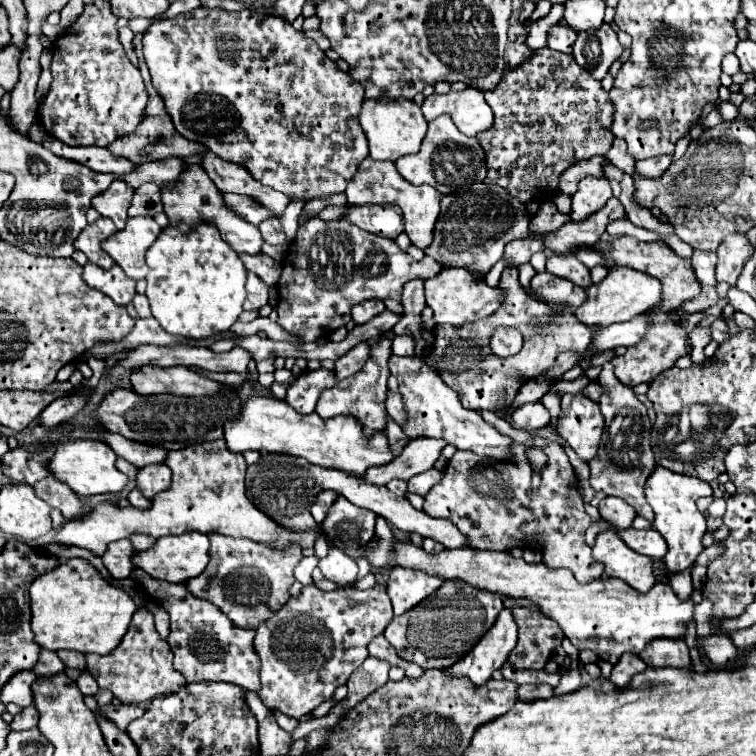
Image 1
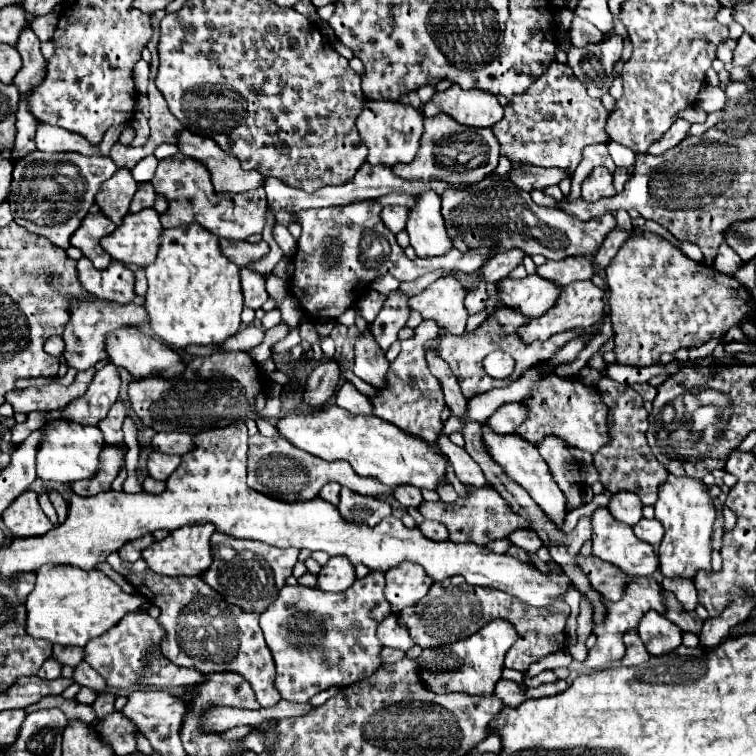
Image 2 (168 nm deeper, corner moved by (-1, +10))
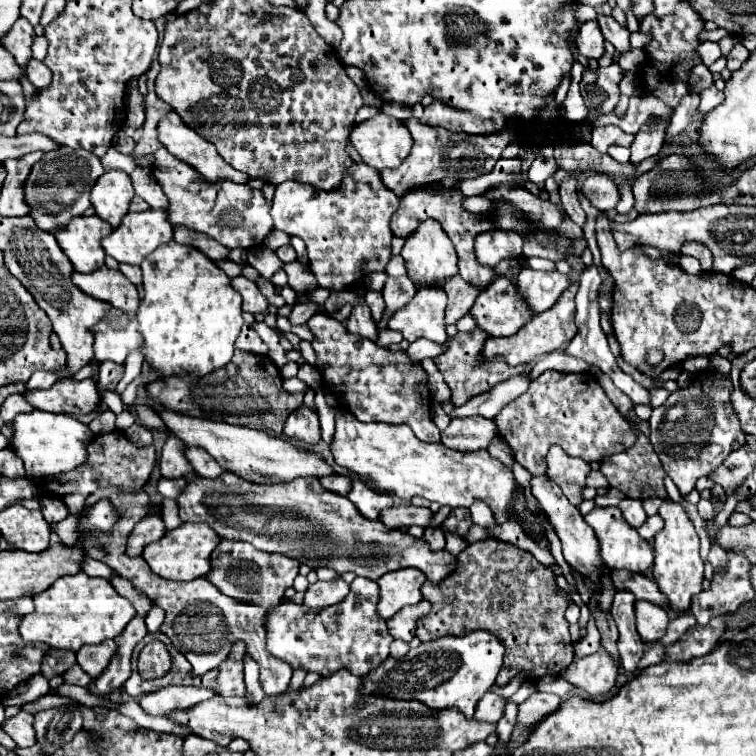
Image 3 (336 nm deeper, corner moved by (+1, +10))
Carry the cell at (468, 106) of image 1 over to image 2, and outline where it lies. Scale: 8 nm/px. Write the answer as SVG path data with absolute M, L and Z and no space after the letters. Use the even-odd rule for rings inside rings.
M459 86L435 94L423 110L425 116L437 116L443 112L459 124L475 128L491 128L503 118L503 108L497 98L491 98L491 94L483 94L481 90L461 90Z

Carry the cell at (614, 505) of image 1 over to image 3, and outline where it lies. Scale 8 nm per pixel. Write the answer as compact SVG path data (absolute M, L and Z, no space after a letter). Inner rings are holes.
M623 498L619 504L619 510L623 512L623 518L631 528L639 528L647 520L647 514L645 514L641 502L637 502L633 498Z

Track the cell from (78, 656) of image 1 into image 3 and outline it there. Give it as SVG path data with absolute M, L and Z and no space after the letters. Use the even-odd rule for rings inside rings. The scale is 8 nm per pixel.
M49 650L47 656L43 658L43 666L41 666L41 674L45 674L47 678L53 678L57 674L63 674L65 670L69 670L75 664L75 652L73 650Z

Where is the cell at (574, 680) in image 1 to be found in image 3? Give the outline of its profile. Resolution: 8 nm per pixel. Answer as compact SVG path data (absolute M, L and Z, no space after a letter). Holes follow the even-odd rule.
M535 690L523 704L519 704L519 714L517 714L517 726L513 730L511 742L509 742L509 752L513 748L517 748L525 736L527 736L527 728L535 726L537 720L545 718L545 714L557 710L557 706L561 704L561 698L557 694L549 694L549 692L539 692Z

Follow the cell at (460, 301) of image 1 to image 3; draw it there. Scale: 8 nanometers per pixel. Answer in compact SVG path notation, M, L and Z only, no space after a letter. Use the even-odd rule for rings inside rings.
M421 288L409 304L405 304L393 318L389 320L391 330L401 330L403 338L409 342L417 338L427 338L443 344L445 334L445 306L447 294L445 290L425 290Z

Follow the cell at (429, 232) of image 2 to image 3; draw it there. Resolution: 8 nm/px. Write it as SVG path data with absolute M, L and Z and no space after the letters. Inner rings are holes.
M427 218L425 222L421 222L417 226L417 230L413 234L409 234L409 238L405 240L405 246L401 250L401 256L405 258L407 276L413 282L417 282L417 284L433 286L435 282L451 278L451 276L457 274L457 254L455 254L455 248L451 244L451 240L443 234L441 224L435 218Z

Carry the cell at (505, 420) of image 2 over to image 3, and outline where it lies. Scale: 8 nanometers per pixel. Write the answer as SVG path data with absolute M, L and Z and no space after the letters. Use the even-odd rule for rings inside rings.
M471 416L453 418L447 430L441 434L441 442L453 450L473 452L482 448L487 449L495 436L497 436L495 420L489 420L485 416Z

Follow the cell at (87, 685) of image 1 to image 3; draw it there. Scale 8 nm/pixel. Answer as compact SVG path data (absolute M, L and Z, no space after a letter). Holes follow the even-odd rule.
M71 666L65 674L63 674L63 678L65 678L65 682L69 682L69 684L77 684L77 686L89 686L89 682L93 680L93 678L89 678L89 674L85 674L85 670L81 670L81 666Z

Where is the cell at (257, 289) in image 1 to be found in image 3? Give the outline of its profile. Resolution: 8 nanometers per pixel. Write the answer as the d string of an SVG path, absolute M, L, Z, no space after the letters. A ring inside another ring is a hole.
M235 276L231 280L233 288L239 290L239 294L243 296L243 312L251 312L251 314L257 314L257 312L265 312L267 310L267 300L265 296L259 292L257 284L245 276Z

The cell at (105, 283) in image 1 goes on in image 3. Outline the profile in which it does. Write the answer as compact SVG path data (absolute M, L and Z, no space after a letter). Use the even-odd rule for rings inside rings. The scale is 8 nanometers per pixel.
M101 266L91 274L73 272L71 280L85 294L91 294L97 300L109 302L119 310L135 312L139 308L137 286L133 286L133 282L129 282L129 278L125 278L125 274L121 274L119 270Z

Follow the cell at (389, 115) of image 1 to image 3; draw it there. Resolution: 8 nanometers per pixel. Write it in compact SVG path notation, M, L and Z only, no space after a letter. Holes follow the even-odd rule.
M377 112L373 118L353 126L351 144L367 166L383 170L401 166L409 156L413 138L401 120L395 120L385 112Z

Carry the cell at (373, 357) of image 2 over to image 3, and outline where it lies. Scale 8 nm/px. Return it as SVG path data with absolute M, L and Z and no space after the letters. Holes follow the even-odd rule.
M359 302L353 308L353 312L349 316L349 322L347 322L347 330L351 334L361 336L361 338L369 338L371 342L377 340L377 326L375 326L375 322L371 318L371 312L369 312L365 302Z

